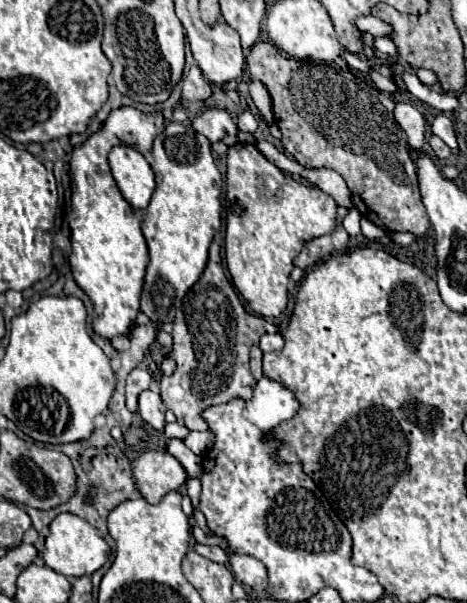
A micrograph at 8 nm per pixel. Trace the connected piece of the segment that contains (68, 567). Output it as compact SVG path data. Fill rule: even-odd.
M59 514L51 526L51 534L45 540L45 564L53 568L55 572L67 576L67 578L79 578L79 576L91 576L95 570L99 570L107 558L109 558L109 544L97 534L97 530L87 524L87 520L75 516L75 514Z

